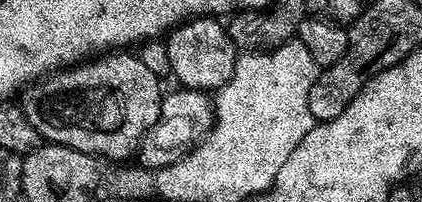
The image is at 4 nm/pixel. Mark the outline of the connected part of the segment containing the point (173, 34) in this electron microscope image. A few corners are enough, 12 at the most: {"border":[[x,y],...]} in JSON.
{"border":[[215,17],[172,27],[171,75],[214,93],[233,77],[237,48]]}

